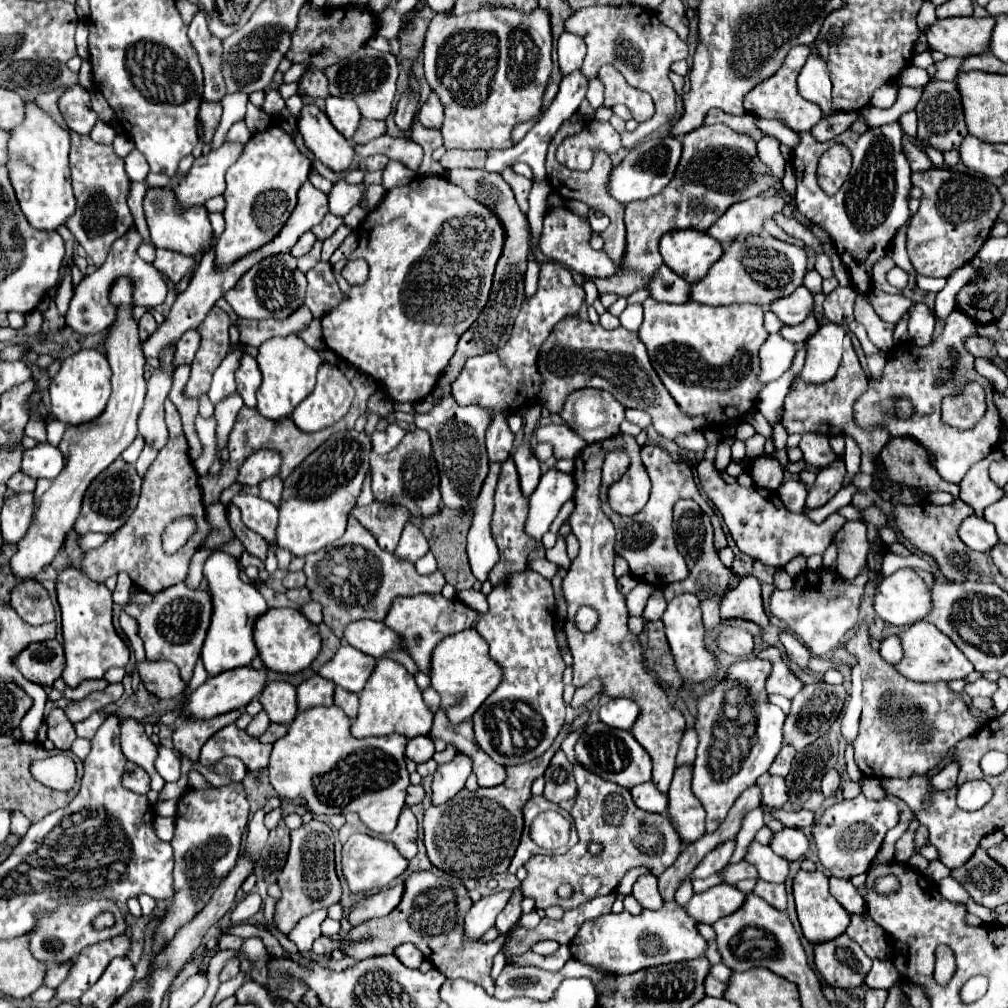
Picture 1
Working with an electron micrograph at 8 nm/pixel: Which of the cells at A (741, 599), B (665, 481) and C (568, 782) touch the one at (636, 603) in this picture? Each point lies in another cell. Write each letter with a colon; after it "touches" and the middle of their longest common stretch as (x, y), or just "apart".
A: apart
B: touches (647, 582)
C: apart

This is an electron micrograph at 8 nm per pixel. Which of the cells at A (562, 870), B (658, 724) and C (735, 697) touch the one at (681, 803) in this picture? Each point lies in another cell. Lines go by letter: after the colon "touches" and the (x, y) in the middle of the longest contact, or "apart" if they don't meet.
A: touches (674, 829)
B: touches (671, 780)
C: touches (698, 799)

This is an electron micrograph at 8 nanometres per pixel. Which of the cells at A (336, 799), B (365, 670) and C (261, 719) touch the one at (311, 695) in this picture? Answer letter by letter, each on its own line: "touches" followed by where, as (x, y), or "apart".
A: touches (315, 706)
B: touches (328, 679)
C: apart

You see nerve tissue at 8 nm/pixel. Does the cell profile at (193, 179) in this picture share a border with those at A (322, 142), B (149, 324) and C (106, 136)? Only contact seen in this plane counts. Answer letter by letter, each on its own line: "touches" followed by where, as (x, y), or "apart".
A: apart
B: apart
C: apart

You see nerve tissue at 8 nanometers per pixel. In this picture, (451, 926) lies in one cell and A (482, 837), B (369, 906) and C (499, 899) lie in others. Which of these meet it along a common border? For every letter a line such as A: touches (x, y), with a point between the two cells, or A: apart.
A: touches (453, 878)
B: touches (384, 915)
C: touches (463, 926)

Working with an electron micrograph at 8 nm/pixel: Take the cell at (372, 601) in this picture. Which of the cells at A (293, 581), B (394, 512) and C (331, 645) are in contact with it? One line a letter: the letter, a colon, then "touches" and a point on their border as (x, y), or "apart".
A: touches (305, 577)
B: touches (371, 533)
C: touches (332, 632)

